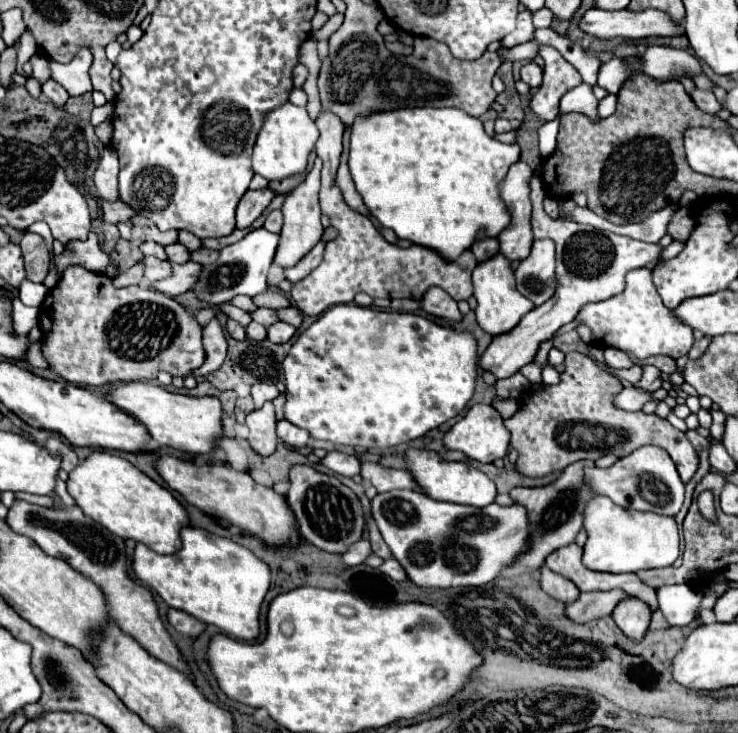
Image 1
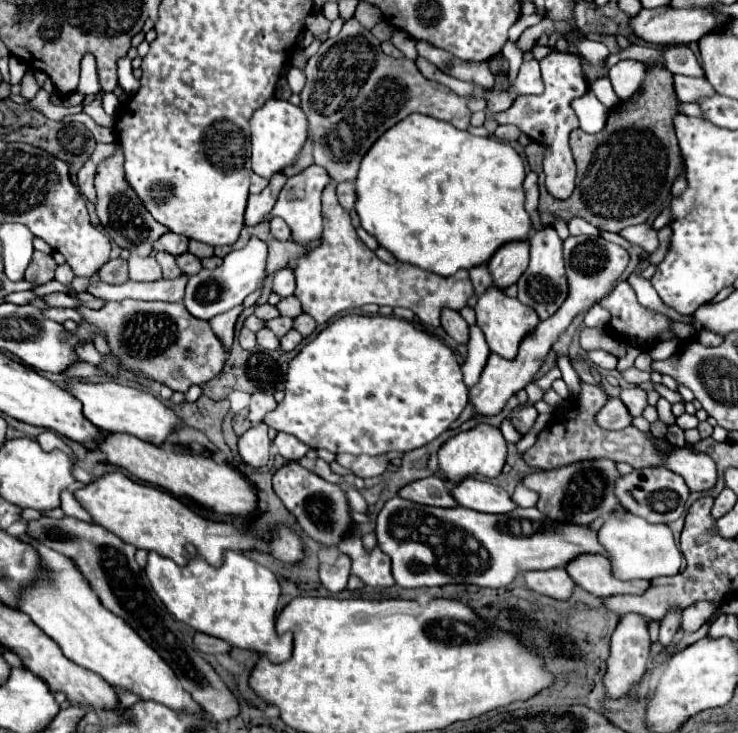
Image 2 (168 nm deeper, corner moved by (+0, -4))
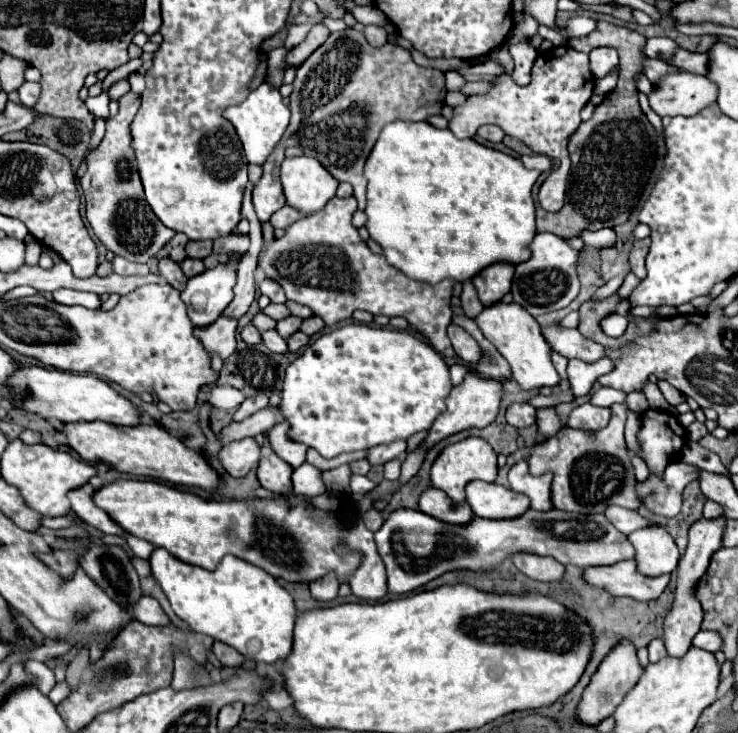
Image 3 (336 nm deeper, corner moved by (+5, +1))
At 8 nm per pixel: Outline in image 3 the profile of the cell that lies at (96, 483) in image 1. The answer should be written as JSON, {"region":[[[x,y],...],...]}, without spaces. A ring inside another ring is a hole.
{"region":[[[116,479],[114,483],[104,485],[102,489],[94,491],[92,499],[94,499],[94,503],[96,503],[100,509],[104,509],[104,511],[110,515],[110,519],[112,519],[114,523],[118,523],[126,533],[130,533],[130,535],[134,535],[134,537],[138,537],[138,539],[144,539],[144,541],[152,543],[154,547],[162,547],[162,549],[166,549],[168,553],[172,553],[174,557],[178,557],[178,559],[184,561],[184,563],[192,563],[192,565],[204,567],[204,569],[208,569],[208,571],[214,571],[226,553],[232,553],[232,555],[236,555],[236,557],[240,557],[240,559],[244,559],[244,561],[248,561],[248,563],[252,563],[252,565],[256,565],[256,567],[262,567],[262,569],[268,571],[270,575],[274,575],[274,577],[282,577],[282,579],[292,581],[292,583],[300,583],[300,581],[302,581],[302,583],[310,583],[310,581],[316,581],[316,579],[324,577],[324,575],[330,573],[330,571],[336,571],[338,579],[340,579],[340,581],[346,581],[346,577],[352,573],[352,569],[356,569],[356,565],[360,565],[360,557],[356,557],[356,555],[340,557],[340,555],[334,551],[334,547],[340,543],[340,533],[336,533],[336,529],[332,529],[332,525],[328,527],[328,525],[318,525],[318,523],[316,523],[318,517],[324,517],[324,521],[332,521],[332,517],[338,517],[338,515],[324,513],[324,511],[320,511],[320,509],[316,509],[312,515],[308,515],[308,513],[306,513],[308,503],[298,505],[298,507],[290,507],[284,499],[270,499],[270,501],[266,501],[266,499],[244,499],[244,501],[204,501],[204,499],[200,499],[200,497],[194,495],[194,493],[180,491],[180,489],[168,487],[168,485],[164,485],[164,483],[156,483],[156,481],[130,481],[130,479]]]}

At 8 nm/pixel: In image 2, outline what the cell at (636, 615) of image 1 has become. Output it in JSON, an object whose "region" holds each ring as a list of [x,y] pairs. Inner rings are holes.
{"region":[[[625,614],[611,636],[611,654],[607,658],[607,672],[603,676],[603,686],[609,698],[621,698],[629,694],[635,684],[641,682],[649,662],[649,648],[651,642],[649,642],[649,630],[645,620],[637,614]]]}

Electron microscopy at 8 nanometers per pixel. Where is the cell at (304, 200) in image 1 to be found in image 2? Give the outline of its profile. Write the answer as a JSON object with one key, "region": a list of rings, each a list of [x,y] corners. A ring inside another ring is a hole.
{"region":[[[309,166],[305,168],[303,172],[291,176],[287,180],[287,184],[283,186],[281,194],[279,194],[279,200],[273,208],[273,212],[266,215],[262,221],[271,220],[273,217],[280,216],[289,224],[291,228],[291,238],[297,242],[297,244],[307,244],[307,242],[313,242],[313,240],[319,240],[321,238],[321,194],[325,190],[325,186],[331,182],[329,174],[325,172],[325,168],[321,166]]]}

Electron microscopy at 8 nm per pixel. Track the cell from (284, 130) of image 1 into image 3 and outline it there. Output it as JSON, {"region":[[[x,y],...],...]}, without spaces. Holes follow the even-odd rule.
{"region":[[[262,83],[258,89],[254,89],[244,99],[244,103],[228,107],[224,111],[224,117],[234,123],[236,131],[238,131],[238,137],[242,141],[242,147],[244,147],[248,163],[264,165],[264,161],[274,151],[276,143],[282,139],[282,135],[284,135],[284,131],[286,131],[286,127],[290,123],[290,109],[284,105],[282,95],[278,93],[276,87],[272,87],[268,83]]]}

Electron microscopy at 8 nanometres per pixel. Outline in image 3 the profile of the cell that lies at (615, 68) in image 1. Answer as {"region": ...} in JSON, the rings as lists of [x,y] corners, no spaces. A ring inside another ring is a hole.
{"region":[[[616,67],[616,69],[612,69],[606,77],[602,77],[602,79],[598,79],[596,81],[596,85],[594,85],[594,93],[596,95],[608,95],[614,87],[616,87],[616,83],[618,83],[618,73],[620,73],[620,69]]]}

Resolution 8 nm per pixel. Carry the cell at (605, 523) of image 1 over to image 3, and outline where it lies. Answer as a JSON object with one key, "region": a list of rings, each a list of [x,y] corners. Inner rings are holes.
{"region":[[[648,525],[630,533],[628,539],[636,549],[634,561],[638,573],[644,573],[648,577],[658,577],[672,573],[676,569],[680,553],[666,529],[658,525]]]}

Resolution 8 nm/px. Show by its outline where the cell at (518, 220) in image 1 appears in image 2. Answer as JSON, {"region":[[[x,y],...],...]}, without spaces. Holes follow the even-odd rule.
{"region":[[[509,242],[501,246],[493,258],[487,262],[487,268],[493,276],[493,284],[499,290],[515,284],[529,264],[529,246],[527,242]]]}

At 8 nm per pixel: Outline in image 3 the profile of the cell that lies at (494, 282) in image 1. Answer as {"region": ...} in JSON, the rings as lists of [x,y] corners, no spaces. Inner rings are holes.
{"region":[[[498,301],[482,309],[480,315],[474,317],[476,325],[482,329],[484,337],[500,351],[500,355],[510,363],[512,377],[520,383],[522,389],[540,389],[540,387],[556,387],[560,377],[550,361],[550,349],[542,337],[540,325],[536,319],[518,303]]]}

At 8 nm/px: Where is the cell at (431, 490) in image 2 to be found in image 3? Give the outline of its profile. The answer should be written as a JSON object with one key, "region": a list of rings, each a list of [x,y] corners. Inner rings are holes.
{"region":[[[428,485],[420,493],[418,507],[420,511],[440,517],[440,521],[448,521],[448,523],[464,523],[472,519],[472,509],[468,503],[456,503],[450,497],[446,497],[442,489],[434,489],[432,485]]]}

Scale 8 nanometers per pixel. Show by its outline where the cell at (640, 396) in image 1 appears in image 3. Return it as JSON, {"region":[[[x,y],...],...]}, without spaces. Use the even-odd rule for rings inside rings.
{"region":[[[590,403],[576,407],[568,417],[568,425],[574,429],[582,429],[582,431],[598,431],[606,427],[608,421],[610,421],[610,409],[594,407]]]}

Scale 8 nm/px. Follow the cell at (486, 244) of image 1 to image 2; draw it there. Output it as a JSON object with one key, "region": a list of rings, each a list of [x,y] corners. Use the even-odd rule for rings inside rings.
{"region":[[[475,266],[469,270],[469,278],[471,278],[471,284],[475,288],[475,296],[481,296],[483,290],[487,290],[491,286],[491,274],[489,270],[485,270],[487,266]]]}

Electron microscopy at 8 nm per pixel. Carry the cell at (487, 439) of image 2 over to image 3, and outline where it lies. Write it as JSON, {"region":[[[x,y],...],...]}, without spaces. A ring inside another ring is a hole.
{"region":[[[468,437],[460,443],[452,443],[440,451],[432,465],[432,485],[446,491],[452,501],[464,501],[464,487],[468,481],[482,479],[482,481],[494,481],[496,479],[496,451],[486,439],[480,437]]]}

